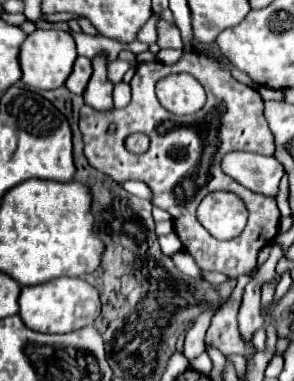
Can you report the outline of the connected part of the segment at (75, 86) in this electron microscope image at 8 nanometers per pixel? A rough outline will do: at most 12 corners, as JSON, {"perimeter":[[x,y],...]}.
{"perimeter":[[77,58],[65,86],[83,94],[93,74],[91,60]]}

